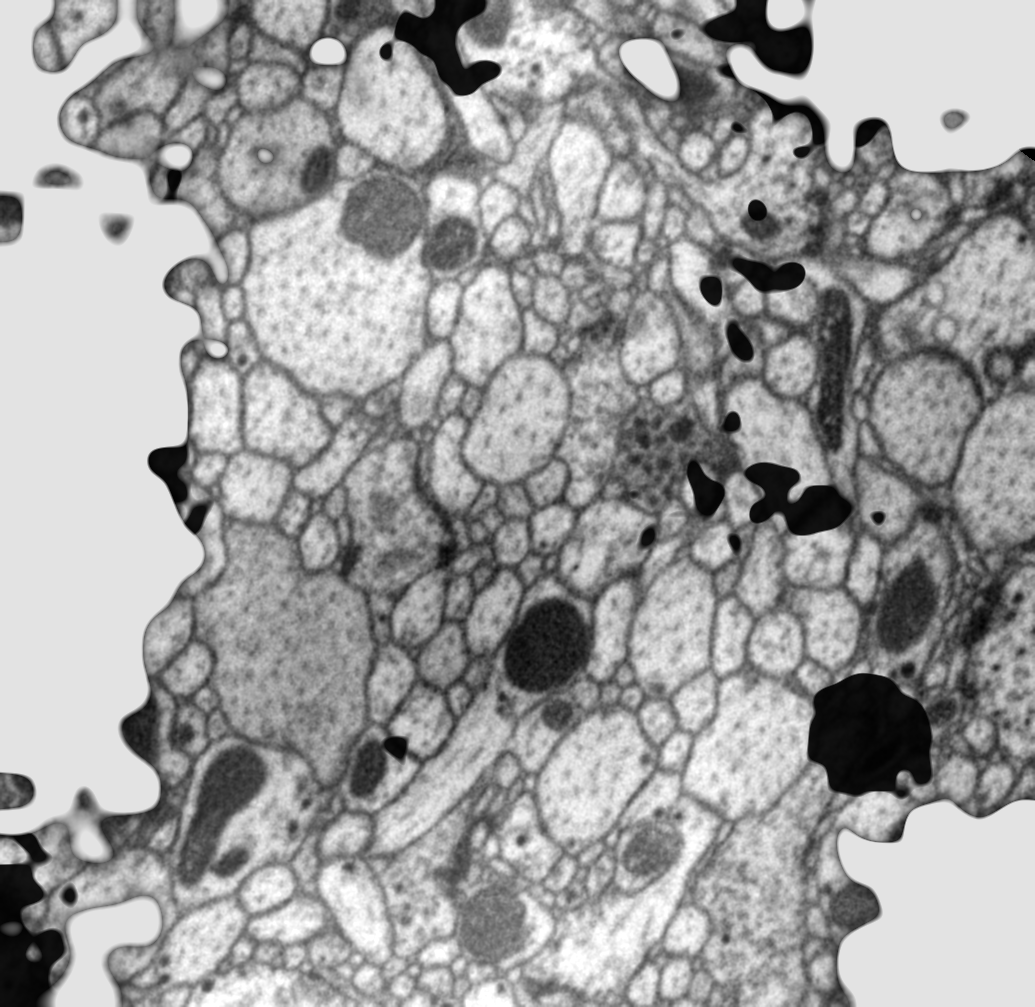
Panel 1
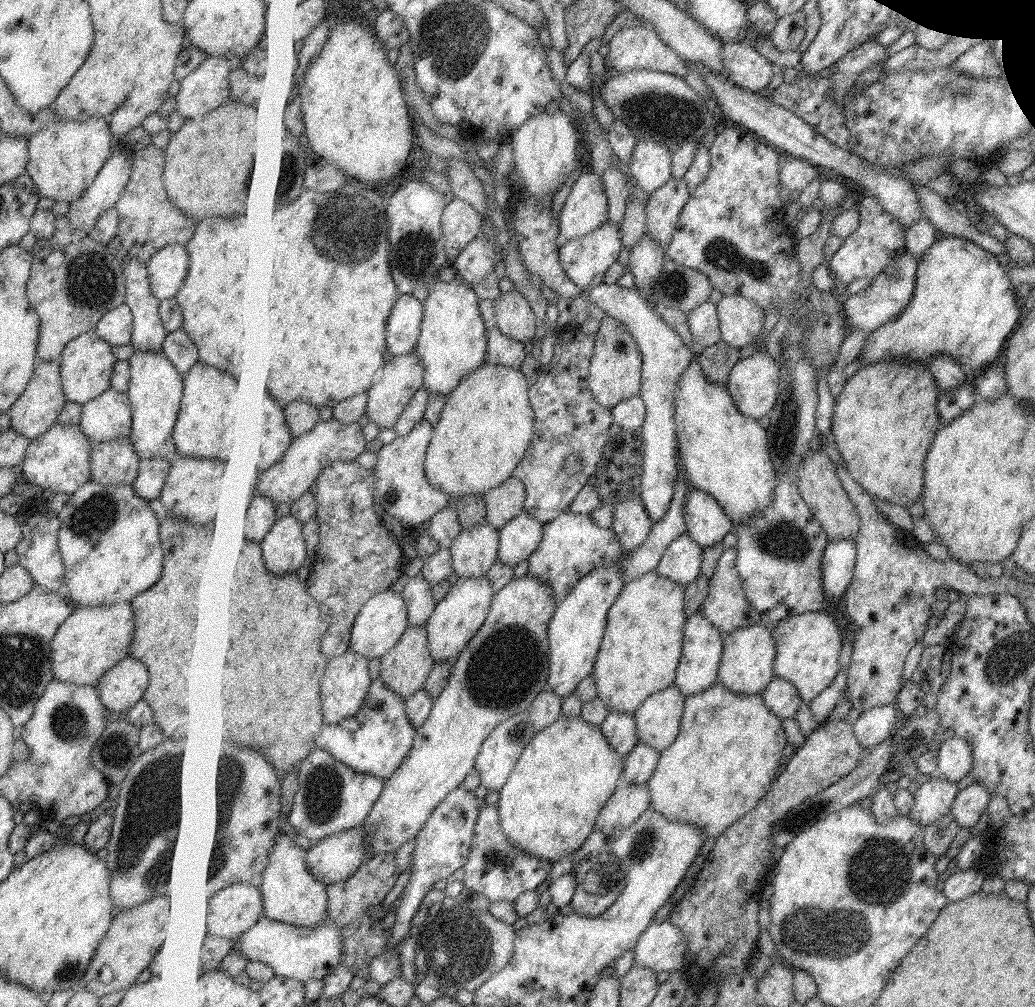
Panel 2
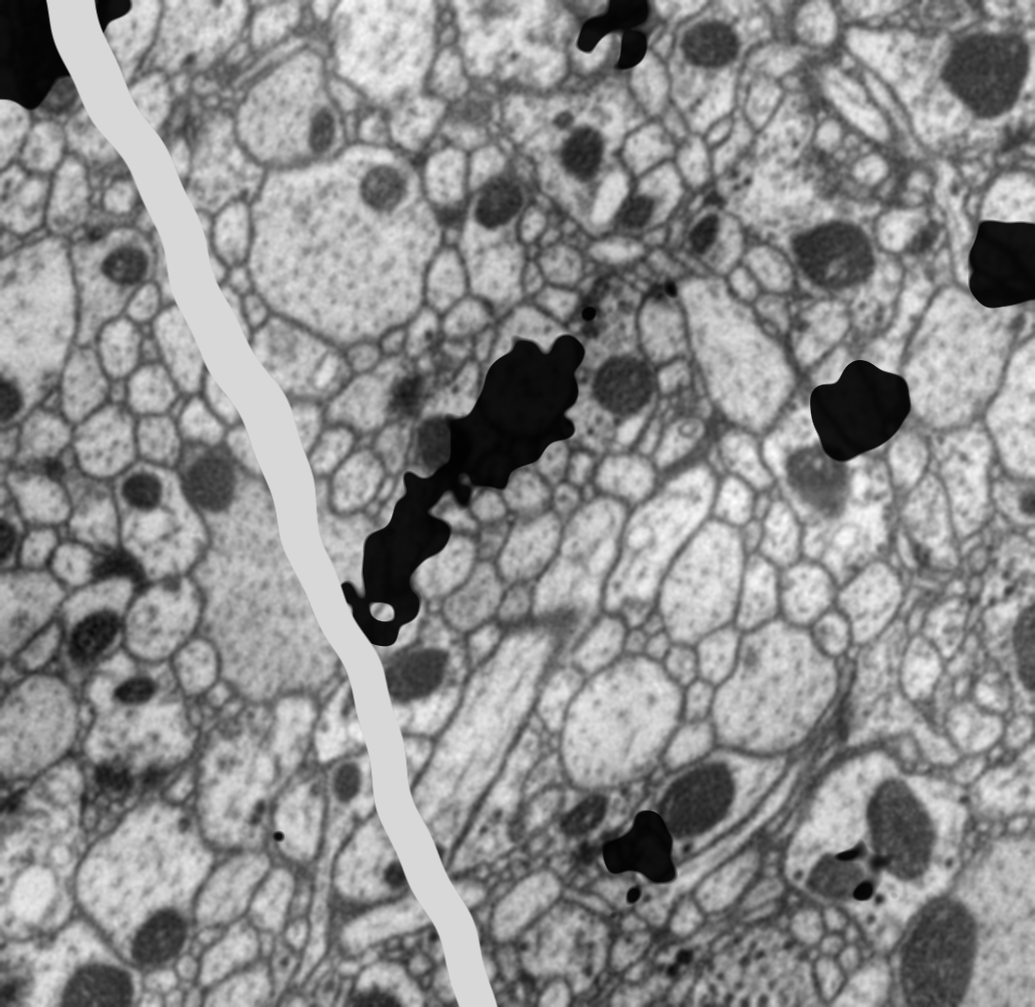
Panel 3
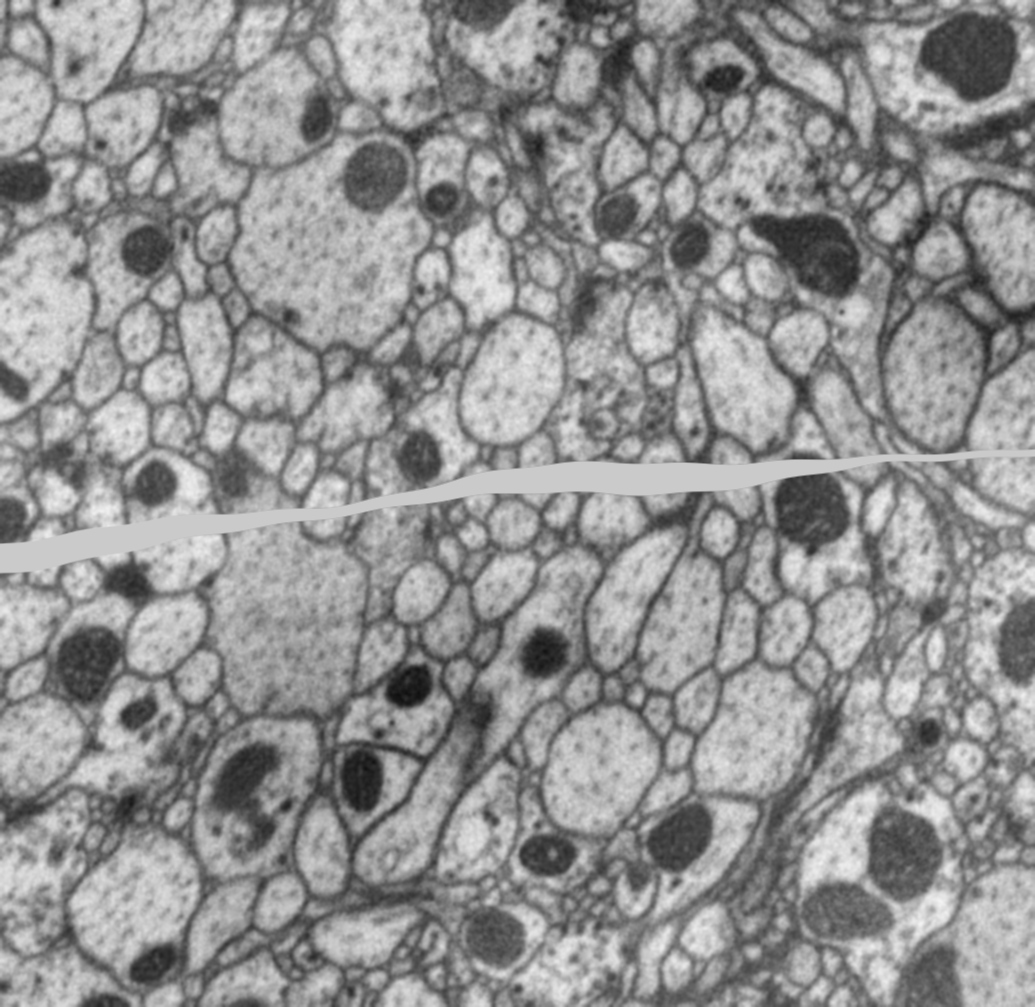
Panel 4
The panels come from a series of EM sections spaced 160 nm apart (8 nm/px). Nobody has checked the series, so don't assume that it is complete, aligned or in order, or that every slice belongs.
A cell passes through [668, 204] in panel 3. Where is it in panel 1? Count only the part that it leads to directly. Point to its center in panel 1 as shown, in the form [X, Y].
[614, 243]

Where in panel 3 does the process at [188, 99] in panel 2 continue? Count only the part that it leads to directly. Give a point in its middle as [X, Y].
[272, 24]

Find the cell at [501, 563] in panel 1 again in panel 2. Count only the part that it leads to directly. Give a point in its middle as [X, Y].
[475, 549]

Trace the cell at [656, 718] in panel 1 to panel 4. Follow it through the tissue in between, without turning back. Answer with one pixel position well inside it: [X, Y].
[658, 711]

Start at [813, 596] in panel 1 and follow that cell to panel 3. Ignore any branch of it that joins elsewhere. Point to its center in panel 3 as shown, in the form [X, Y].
[870, 600]

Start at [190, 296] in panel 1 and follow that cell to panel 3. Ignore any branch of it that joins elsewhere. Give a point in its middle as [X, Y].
[145, 304]

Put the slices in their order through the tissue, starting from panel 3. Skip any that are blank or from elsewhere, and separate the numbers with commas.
3, 4, 2, 1

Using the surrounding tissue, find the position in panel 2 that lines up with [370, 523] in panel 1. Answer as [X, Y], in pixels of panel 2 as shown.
[331, 545]

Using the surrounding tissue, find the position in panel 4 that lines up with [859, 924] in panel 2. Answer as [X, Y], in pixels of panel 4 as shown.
[892, 911]

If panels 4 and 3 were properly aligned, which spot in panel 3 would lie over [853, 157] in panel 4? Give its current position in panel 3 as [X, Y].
[873, 162]

